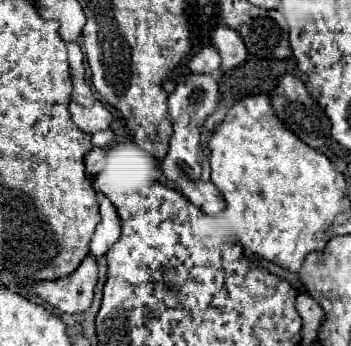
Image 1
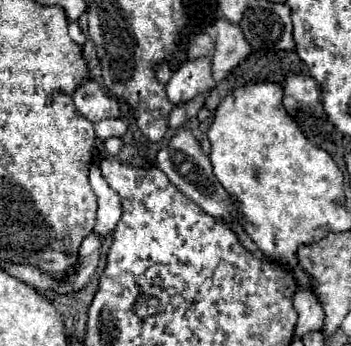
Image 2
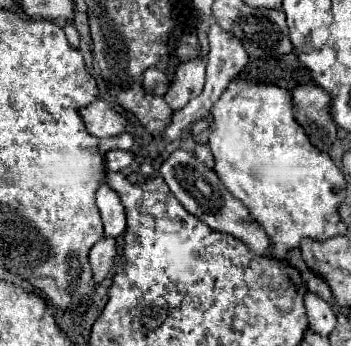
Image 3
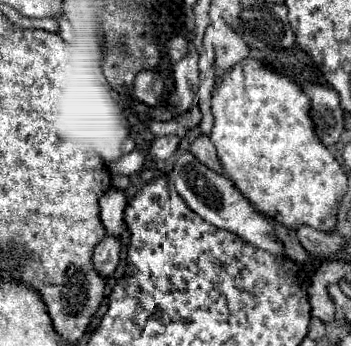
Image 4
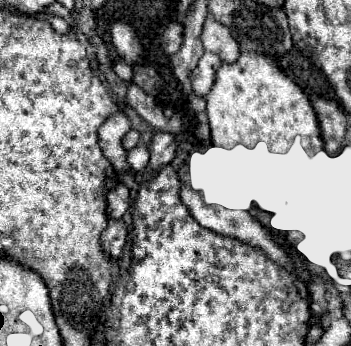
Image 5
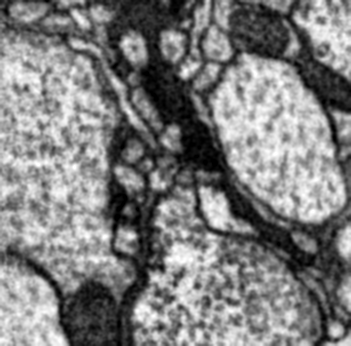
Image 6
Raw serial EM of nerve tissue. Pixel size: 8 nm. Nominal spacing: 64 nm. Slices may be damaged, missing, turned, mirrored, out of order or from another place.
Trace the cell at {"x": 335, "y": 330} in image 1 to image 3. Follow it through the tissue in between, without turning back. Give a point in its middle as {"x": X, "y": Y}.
{"x": 337, "y": 261}

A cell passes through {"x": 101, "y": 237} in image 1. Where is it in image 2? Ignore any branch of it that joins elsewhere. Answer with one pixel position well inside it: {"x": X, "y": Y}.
{"x": 109, "y": 215}

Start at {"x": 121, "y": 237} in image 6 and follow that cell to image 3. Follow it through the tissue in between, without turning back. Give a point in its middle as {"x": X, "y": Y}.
{"x": 102, "y": 255}

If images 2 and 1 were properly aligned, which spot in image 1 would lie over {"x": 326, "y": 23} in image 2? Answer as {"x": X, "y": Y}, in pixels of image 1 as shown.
{"x": 323, "y": 27}

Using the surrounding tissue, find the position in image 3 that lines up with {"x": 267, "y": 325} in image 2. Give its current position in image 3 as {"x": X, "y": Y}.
{"x": 274, "y": 331}

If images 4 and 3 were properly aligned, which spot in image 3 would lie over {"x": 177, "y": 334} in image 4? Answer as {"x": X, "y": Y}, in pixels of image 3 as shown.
{"x": 175, "y": 340}

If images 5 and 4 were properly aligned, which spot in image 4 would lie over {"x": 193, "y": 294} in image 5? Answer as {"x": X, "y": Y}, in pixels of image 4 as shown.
{"x": 195, "y": 288}

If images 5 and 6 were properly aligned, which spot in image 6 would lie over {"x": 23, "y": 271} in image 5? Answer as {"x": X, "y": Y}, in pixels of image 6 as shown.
{"x": 34, "y": 285}

